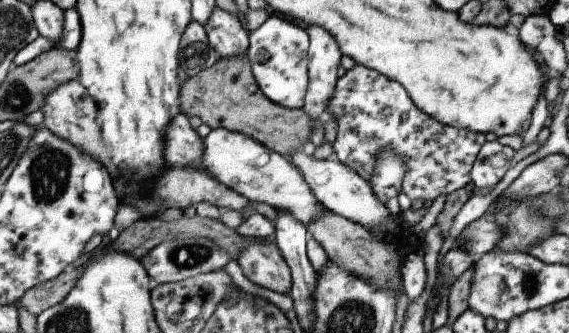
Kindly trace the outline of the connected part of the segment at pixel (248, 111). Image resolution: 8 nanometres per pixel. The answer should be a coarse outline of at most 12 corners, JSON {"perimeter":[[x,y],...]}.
{"perimeter":[[247,54],[180,85],[180,113],[288,157],[312,120],[264,96]]}

